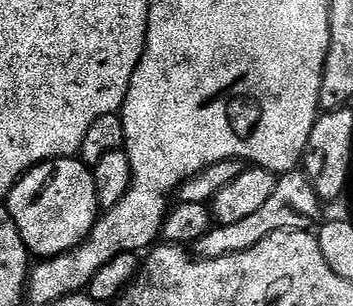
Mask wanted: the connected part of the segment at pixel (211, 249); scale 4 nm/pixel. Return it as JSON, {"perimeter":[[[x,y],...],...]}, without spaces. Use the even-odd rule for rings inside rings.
{"perimeter":[[[296,171],[282,174],[276,180],[273,195],[269,195],[269,200],[254,215],[241,219],[241,223],[215,225],[205,235],[201,235],[199,241],[195,242],[194,256],[199,259],[221,259],[225,255],[249,251],[249,247],[257,247],[257,243],[261,243],[261,239],[265,239],[277,231],[314,230],[321,221],[319,208],[321,208],[319,196],[306,173]]]}

